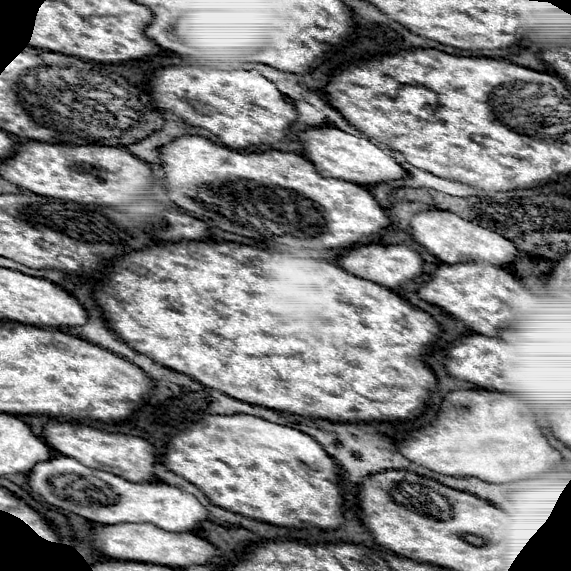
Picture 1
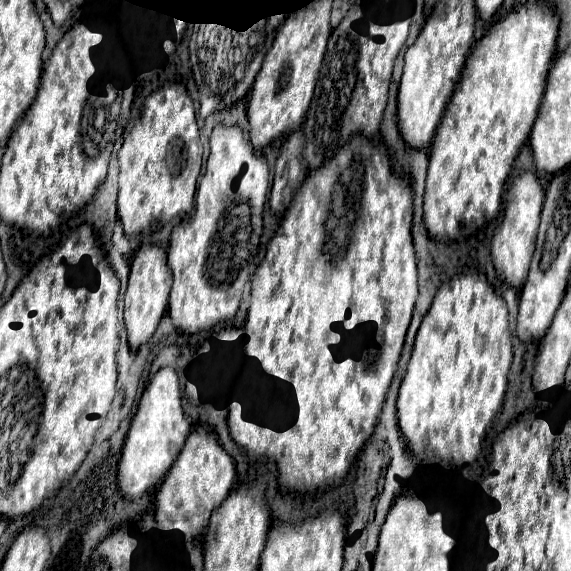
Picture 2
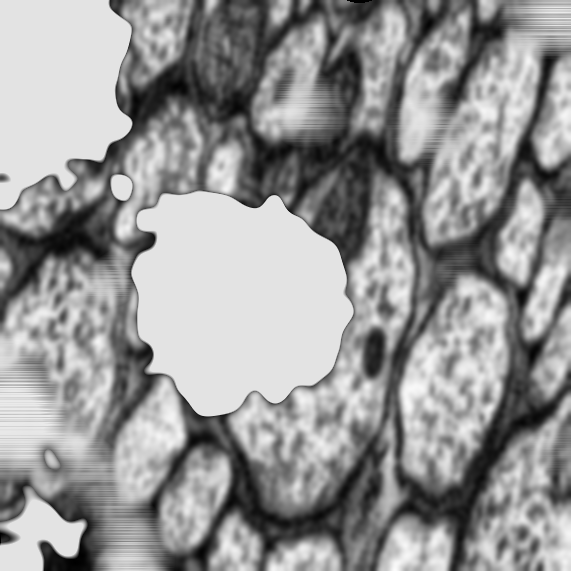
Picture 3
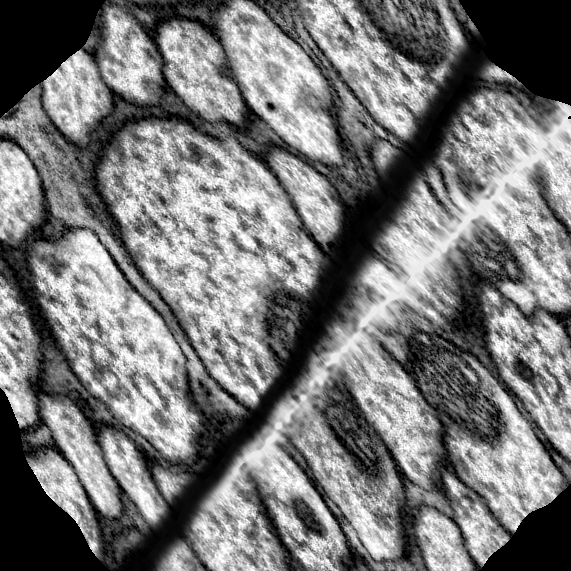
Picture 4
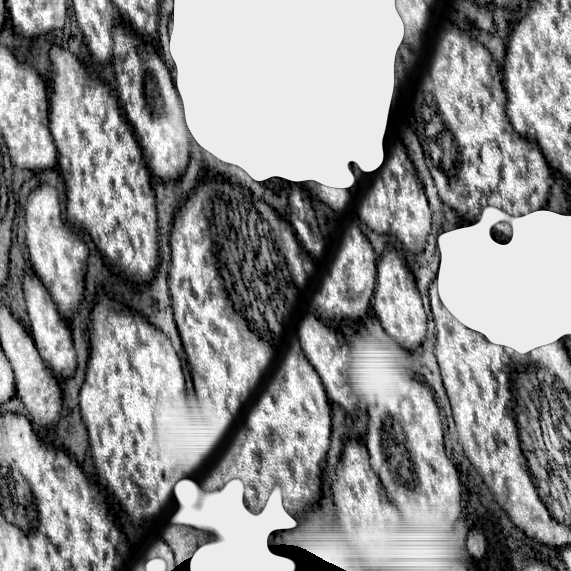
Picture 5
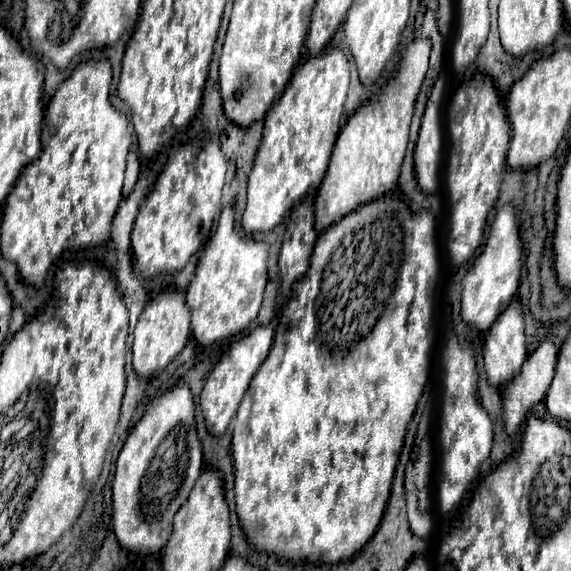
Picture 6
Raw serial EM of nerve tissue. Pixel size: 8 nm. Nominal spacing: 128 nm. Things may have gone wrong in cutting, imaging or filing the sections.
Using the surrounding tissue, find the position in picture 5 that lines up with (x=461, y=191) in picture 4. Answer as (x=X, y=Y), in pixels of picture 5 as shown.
(x=444, y=173)

